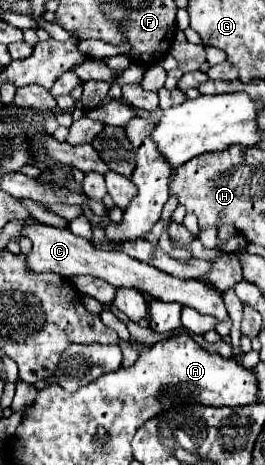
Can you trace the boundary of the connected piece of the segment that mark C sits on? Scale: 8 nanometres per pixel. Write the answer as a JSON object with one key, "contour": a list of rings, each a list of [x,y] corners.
{"contour":[[[29,226],[25,228],[27,238],[33,242],[33,252],[27,256],[25,268],[29,272],[55,272],[59,276],[71,278],[75,274],[91,274],[95,278],[101,278],[109,282],[115,288],[135,288],[141,292],[147,292],[153,298],[159,298],[163,302],[179,302],[183,306],[191,306],[201,314],[217,316],[217,320],[227,320],[229,314],[223,304],[223,294],[217,288],[209,288],[209,284],[201,284],[201,280],[181,280],[175,276],[169,276],[145,262],[133,260],[131,256],[123,252],[109,252],[109,250],[97,250],[89,240],[75,236],[69,228],[55,228],[55,226]]]}

